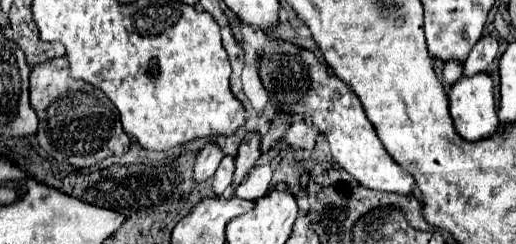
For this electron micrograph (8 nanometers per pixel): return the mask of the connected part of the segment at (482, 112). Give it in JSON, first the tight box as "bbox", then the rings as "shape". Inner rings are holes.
{"bbox":[448,73,500,143],"shape":[[[478,73],[474,77],[462,77],[452,87],[448,99],[450,99],[450,115],[452,115],[452,121],[454,121],[454,129],[462,139],[474,143],[474,141],[488,139],[496,133],[500,121],[498,121],[498,115],[496,115],[496,103],[494,103],[492,77],[490,75]]]}

